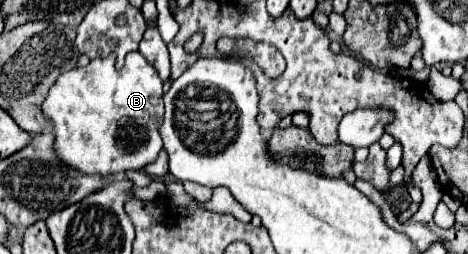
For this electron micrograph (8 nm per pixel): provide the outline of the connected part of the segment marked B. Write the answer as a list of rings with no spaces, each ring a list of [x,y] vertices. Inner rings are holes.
[[[139,51],[127,53],[125,65],[121,69],[115,67],[115,59],[115,55],[93,59],[87,67],[75,67],[59,75],[41,105],[43,115],[53,123],[53,151],[67,167],[85,175],[115,175],[135,169],[139,171],[153,163],[163,147],[159,135],[159,125],[163,123],[163,83],[155,67],[151,67],[151,63],[147,63]]]

